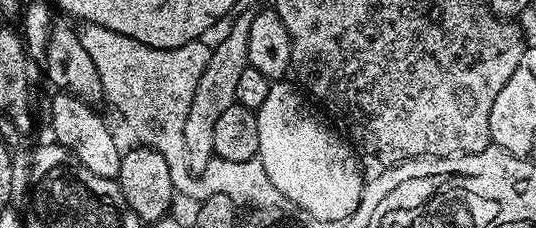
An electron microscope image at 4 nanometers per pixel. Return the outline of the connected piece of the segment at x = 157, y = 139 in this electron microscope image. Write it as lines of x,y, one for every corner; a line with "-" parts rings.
83,24
77,30
80,43
84,43
84,51
92,55
92,63
96,63
96,72
100,75
102,84
102,96
110,105
126,120
126,125
138,136
137,140
141,144
147,145
149,149
160,151
168,163
168,171
172,171
172,183
179,194
186,197
211,197
212,195
228,195
228,199
234,201
235,206
248,207
254,197
242,197
238,189
266,189
266,197
258,201
255,210
269,209
278,211
281,205
286,205
288,199
276,191
272,184
270,173
264,171
262,165
246,165
245,163
232,163
231,161
213,160
204,167
204,171
197,175
191,173
188,167
188,159
184,151
184,119
188,119
188,107
192,107
192,95
196,95
196,83
200,83
200,75
204,75
204,67
208,67
212,49
205,40
199,39
189,41
188,44
180,46
178,49
153,49
128,35
120,35
120,31
108,31
108,27
103,25

